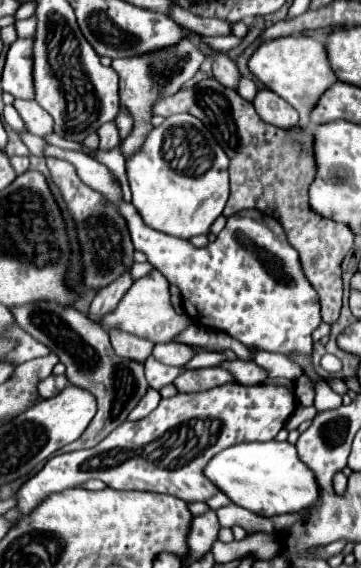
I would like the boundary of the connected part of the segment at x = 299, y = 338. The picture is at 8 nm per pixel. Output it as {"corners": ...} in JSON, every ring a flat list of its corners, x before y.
{"corners":[[47,144,44,155,69,160,89,188,103,192,105,198,117,206,127,222,135,248,145,252,149,262,181,290,185,312,193,324,227,332,245,346,287,356,313,382,315,408,319,412,341,406,341,396,323,382,311,362,311,334,321,324,319,296,303,274,297,250,289,244,281,224,273,216,257,212,257,208,235,212,235,216,227,218,225,228,219,232,215,242,205,248,195,248,189,240,165,236,163,232,143,224,133,204,123,200,121,184,115,180,115,174,99,160,83,152,64,150,50,144]]}

